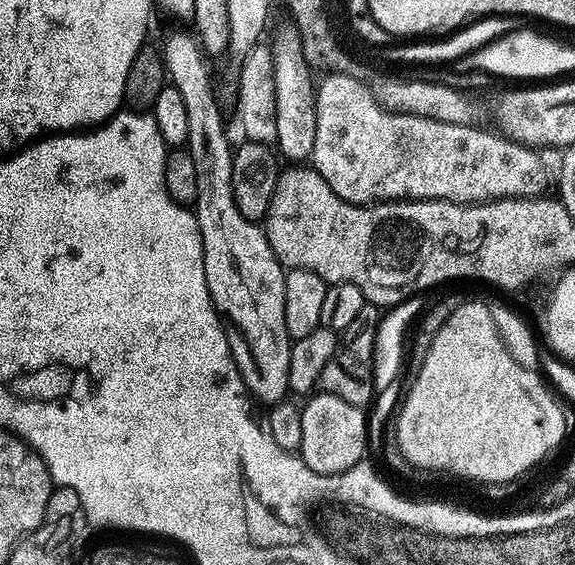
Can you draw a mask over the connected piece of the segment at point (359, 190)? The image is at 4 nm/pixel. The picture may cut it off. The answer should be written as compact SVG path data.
M330 73L317 84L314 93L316 109L316 145L312 156L314 170L332 185L344 201L373 205L379 201L411 199L447 199L453 203L489 203L492 199L538 197L546 187L546 167L537 150L525 143L515 143L505 134L481 131L481 126L448 125L419 115L403 115L379 102L361 78Z

